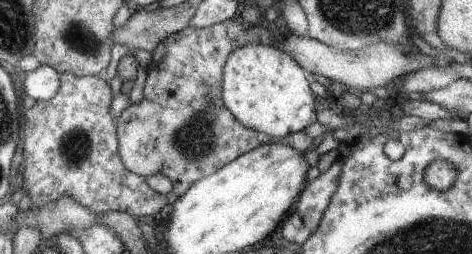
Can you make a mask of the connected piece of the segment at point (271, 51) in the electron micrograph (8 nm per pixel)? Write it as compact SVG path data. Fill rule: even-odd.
M249 43L234 49L227 56L221 76L221 101L247 129L281 140L316 121L315 95L309 90L307 72L277 47Z

